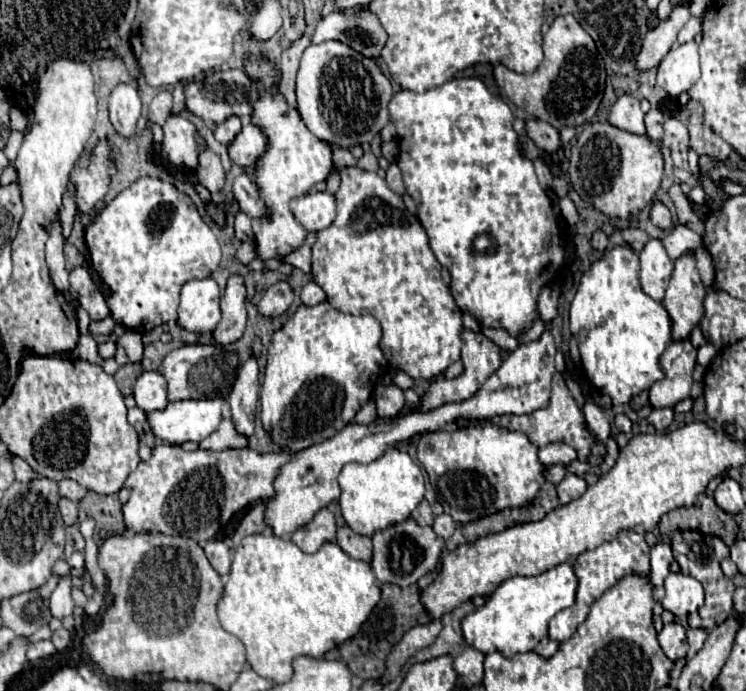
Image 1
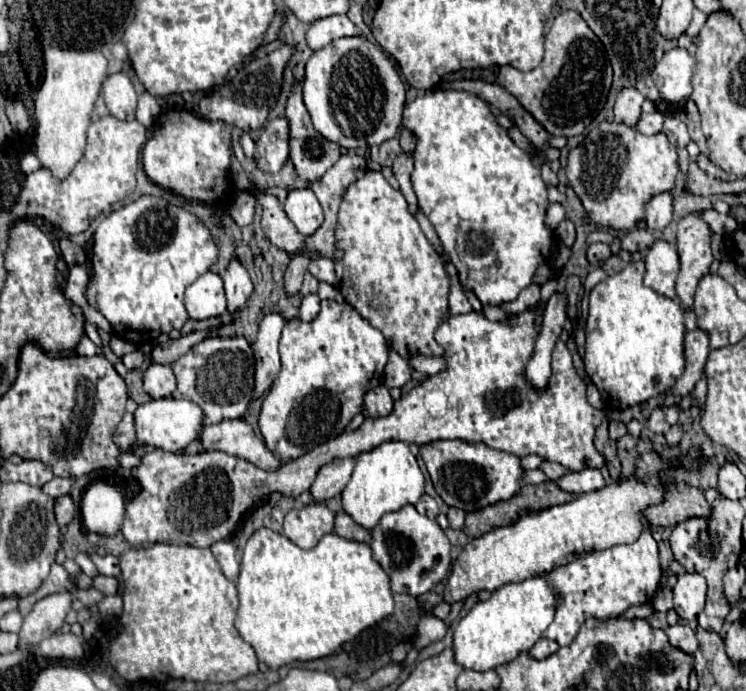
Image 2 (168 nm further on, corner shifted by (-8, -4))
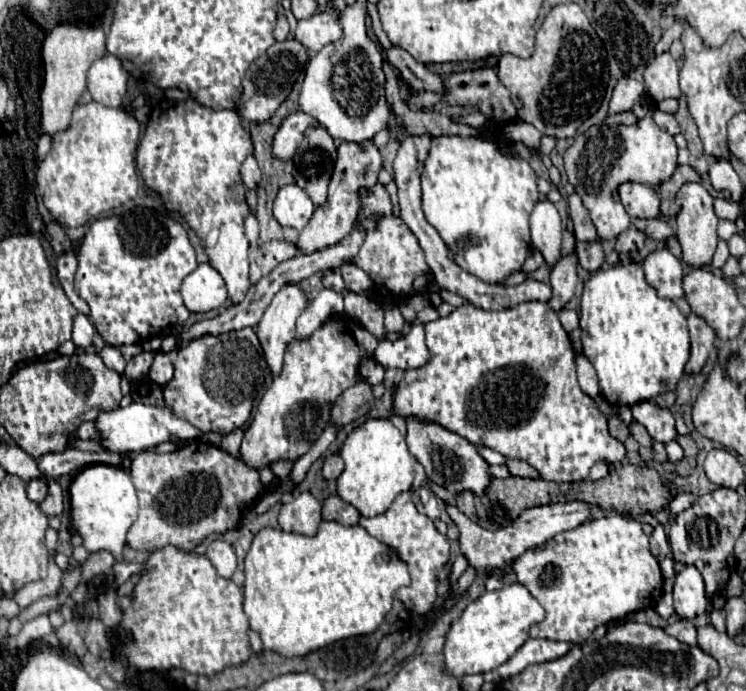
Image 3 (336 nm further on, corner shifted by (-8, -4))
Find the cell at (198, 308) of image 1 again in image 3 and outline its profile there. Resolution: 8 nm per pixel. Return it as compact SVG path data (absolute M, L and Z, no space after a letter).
M200 264L190 276L184 278L182 298L190 312L208 312L220 308L228 294L218 270L214 270L210 264Z

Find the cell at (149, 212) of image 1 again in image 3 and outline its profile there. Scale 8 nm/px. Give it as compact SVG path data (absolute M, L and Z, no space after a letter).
M134 208L122 216L96 220L84 236L78 252L78 272L74 278L74 290L90 306L90 320L94 322L98 334L110 346L140 344L154 336L160 336L174 326L182 326L190 312L180 298L182 280L196 270L196 250L188 238L186 228L152 208Z

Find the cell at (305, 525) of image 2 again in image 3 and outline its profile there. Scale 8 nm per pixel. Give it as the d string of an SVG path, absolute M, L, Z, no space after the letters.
M302 492L282 504L278 522L284 532L312 536L322 522L322 502L310 492Z

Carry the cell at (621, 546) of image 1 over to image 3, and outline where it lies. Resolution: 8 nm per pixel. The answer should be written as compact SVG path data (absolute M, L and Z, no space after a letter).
M622 514L596 518L574 530L554 536L544 546L524 552L512 564L512 570L518 582L524 584L546 610L544 622L530 628L530 638L548 638L548 640L560 640L572 644L586 642L594 632L594 628L602 622L620 620L626 614L652 608L656 602L656 592L658 598L662 596L662 582L664 582L658 560L650 554L648 536L642 532L640 522L628 520Z

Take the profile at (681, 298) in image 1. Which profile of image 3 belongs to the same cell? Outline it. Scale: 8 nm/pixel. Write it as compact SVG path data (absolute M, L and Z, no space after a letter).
M690 182L684 184L678 192L678 202L682 204L682 210L676 216L676 238L682 246L682 258L690 268L702 268L706 264L712 264L712 254L718 244L718 216L714 214L714 198L708 194L708 190L702 184Z

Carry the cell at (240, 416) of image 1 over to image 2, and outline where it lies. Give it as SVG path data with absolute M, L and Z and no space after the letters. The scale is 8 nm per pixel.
M268 312L260 320L256 342L254 342L254 356L256 356L254 398L262 396L272 386L274 378L280 372L278 340L284 324L286 324L286 318L280 312Z

